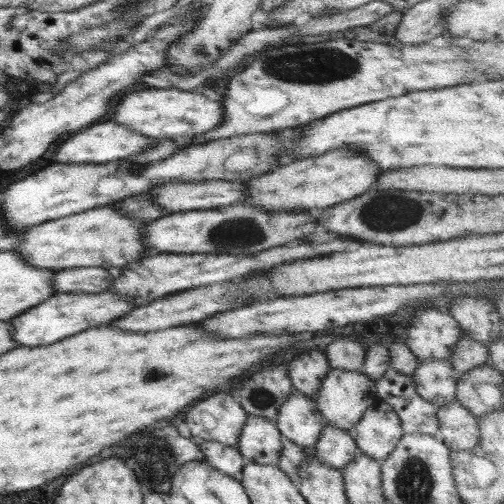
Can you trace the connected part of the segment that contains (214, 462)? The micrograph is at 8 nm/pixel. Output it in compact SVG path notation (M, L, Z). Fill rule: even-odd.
M204 440L199 447L210 466L236 481L241 481L242 470L247 460L240 454L236 446L228 446L215 440Z

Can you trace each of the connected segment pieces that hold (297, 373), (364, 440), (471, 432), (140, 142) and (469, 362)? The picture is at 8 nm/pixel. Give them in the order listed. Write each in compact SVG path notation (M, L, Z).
M318 350L304 351L292 360L288 368L292 386L308 399L314 400L324 377L328 375L329 361L324 353Z
M379 400L364 411L354 431L358 451L382 463L404 436L400 417L386 402Z
M458 400L438 408L436 414L440 425L438 436L452 452L480 445L478 419Z
M105 121L102 123L95 123L88 128L79 130L69 134L63 140L59 140L59 146L56 151L56 160L70 163L115 163L125 158L135 156L140 151L150 149L151 140L136 131L130 130L127 126L114 121Z
M462 332L462 339L456 343L456 347L454 347L448 360L450 360L452 367L462 374L488 363L489 351L486 345L471 340L466 333Z

